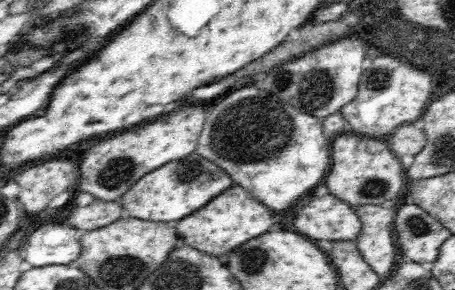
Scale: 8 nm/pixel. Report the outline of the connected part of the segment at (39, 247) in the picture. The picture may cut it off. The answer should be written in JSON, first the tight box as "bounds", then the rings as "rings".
{"bounds":[26,224,85,268],"rings":[[[44,224],[26,241],[26,262],[38,268],[48,264],[72,264],[80,254],[80,237],[85,233],[68,224]]]}

